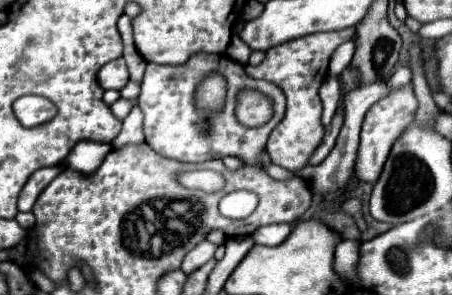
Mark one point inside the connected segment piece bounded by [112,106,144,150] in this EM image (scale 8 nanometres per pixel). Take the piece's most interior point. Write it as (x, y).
(131, 133)

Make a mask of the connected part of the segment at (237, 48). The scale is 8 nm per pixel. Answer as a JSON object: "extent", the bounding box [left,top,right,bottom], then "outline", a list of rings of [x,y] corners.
{"extent":[226,36,250,64],"outline":[[[234,36],[232,38],[232,42],[230,42],[230,46],[228,46],[228,50],[226,50],[226,54],[232,58],[232,60],[236,60],[236,62],[240,62],[240,64],[246,64],[248,62],[248,56],[250,56],[250,48],[238,38],[238,36]]]}

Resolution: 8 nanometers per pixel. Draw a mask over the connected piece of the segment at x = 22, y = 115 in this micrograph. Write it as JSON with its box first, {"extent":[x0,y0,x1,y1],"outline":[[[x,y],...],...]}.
{"extent":[12,96,58,128],"outline":[[[22,96],[14,102],[12,108],[14,108],[14,116],[24,128],[36,128],[40,124],[46,124],[58,112],[52,100],[44,96]]]}

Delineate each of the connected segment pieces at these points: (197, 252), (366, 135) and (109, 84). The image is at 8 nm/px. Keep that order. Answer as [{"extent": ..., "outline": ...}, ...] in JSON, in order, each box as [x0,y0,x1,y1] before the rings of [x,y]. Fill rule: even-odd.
[{"extent":[180,240,218,274],"outline":[[[208,240],[200,242],[196,248],[192,248],[192,250],[184,256],[184,262],[182,262],[180,268],[182,268],[186,274],[194,272],[194,270],[200,268],[202,264],[206,264],[210,258],[214,258],[216,248],[218,248],[218,246],[212,244],[212,242],[208,242]]]},{"extent":[354,84,418,184],"outline":[[[406,84],[406,86],[398,88],[398,90],[390,88],[388,96],[378,100],[366,112],[366,118],[364,118],[364,124],[362,124],[362,134],[360,134],[360,148],[358,148],[356,168],[354,168],[354,174],[356,174],[356,178],[360,182],[374,184],[380,178],[382,166],[384,166],[384,162],[388,158],[388,152],[390,152],[392,144],[396,142],[396,136],[400,136],[400,132],[404,132],[404,128],[408,128],[408,124],[412,124],[416,110],[418,110],[418,100],[414,96],[412,84]]]},{"extent":[98,58,128,90],"outline":[[[116,58],[112,62],[108,62],[100,72],[98,72],[98,82],[104,90],[114,89],[122,90],[128,82],[128,68],[124,58]]]}]

